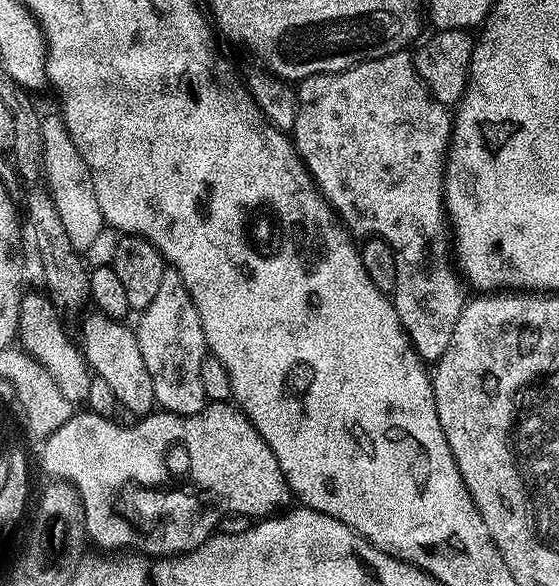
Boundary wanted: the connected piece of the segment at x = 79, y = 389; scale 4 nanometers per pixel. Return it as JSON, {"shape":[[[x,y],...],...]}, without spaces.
{"shape":[[[26,292],[19,302],[17,339],[23,351],[39,361],[52,375],[57,387],[72,406],[82,406],[89,397],[92,372],[82,350],[67,337],[62,320],[46,294]]]}

